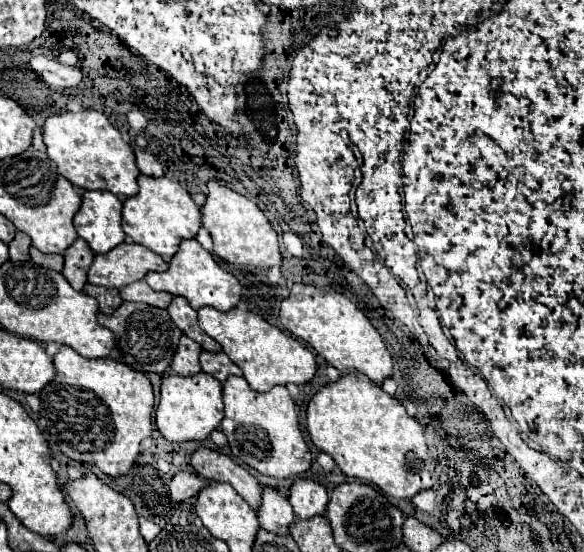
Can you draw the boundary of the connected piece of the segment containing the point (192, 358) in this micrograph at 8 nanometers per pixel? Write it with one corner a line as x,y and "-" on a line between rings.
183,335
181,341
179,341
179,349
177,349
175,357
173,357
171,369
173,369
177,375
183,375
183,377
201,373
199,353
201,353
201,345

